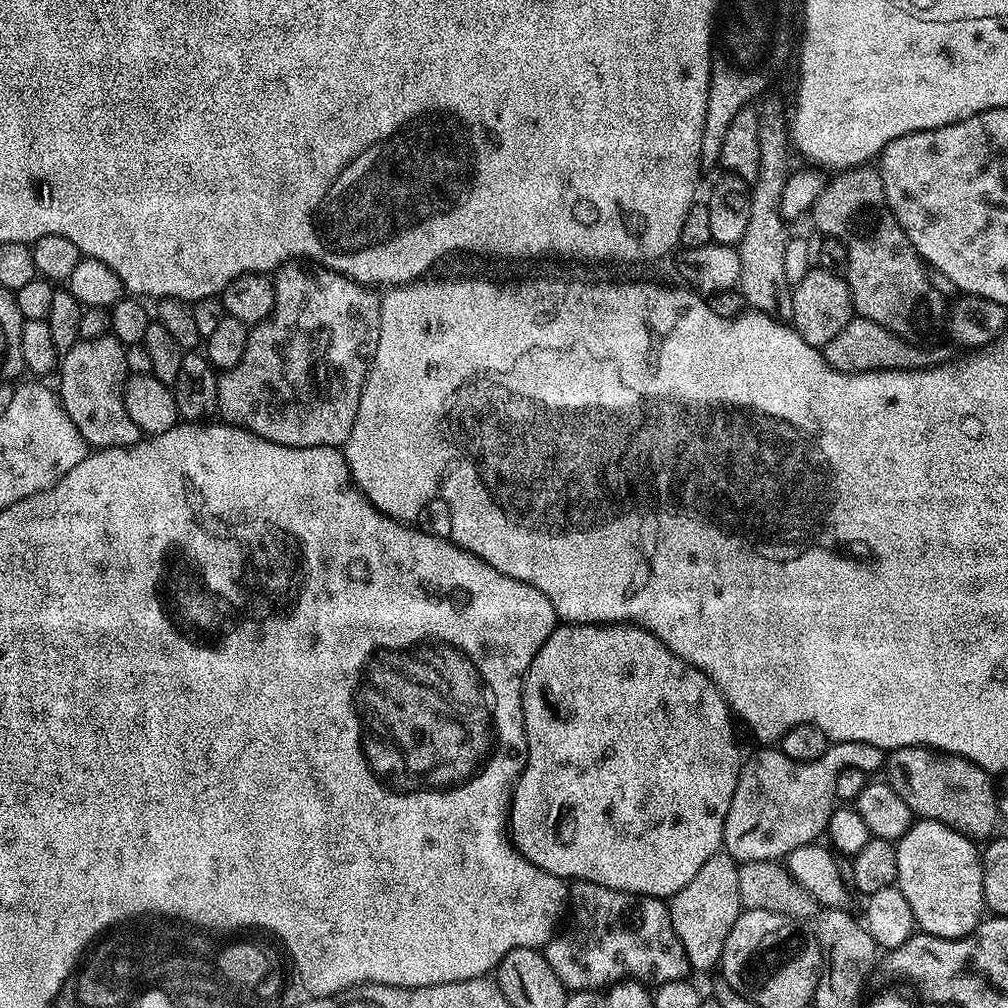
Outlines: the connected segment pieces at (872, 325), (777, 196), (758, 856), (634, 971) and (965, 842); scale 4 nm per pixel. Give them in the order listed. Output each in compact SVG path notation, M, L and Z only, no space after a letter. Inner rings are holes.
M853 315L846 326L842 326L842 330L838 330L838 334L834 334L830 342L826 342L822 351L828 365L839 372L917 372L939 368L950 360L944 342L935 346L911 344L906 338L898 338L898 334L886 330L886 326L878 326L878 322L870 322L858 315Z
M768 94L759 101L758 114L758 178L751 185L750 223L746 234L742 234L738 245L742 274L738 290L746 298L749 309L761 312L774 320L791 321L792 289L794 287L785 273L785 253L790 237L789 225L780 216L782 186L786 186L790 175L788 152L790 153L790 108L780 96Z
M870 742L829 743L822 758L814 762L798 762L786 758L779 747L764 746L761 752L743 761L734 798L726 814L723 851L738 862L774 860L787 857L798 846L817 843L825 835L828 819L837 803L838 774L847 768L857 768L869 774L883 769L885 749L870 746Z
M585 880L571 885L566 923L542 951L565 989L572 992L594 990L623 978L659 986L683 980L690 972L686 950L674 934L668 904L661 897L610 890Z
M917 819L903 838L895 841L898 878L895 887L910 902L916 927L925 936L962 938L986 916L984 865L977 845L937 820Z

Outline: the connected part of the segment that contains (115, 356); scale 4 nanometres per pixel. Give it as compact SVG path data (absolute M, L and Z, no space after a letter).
M109 334L102 338L77 340L69 352L63 353L58 360L60 388L58 395L70 422L78 426L78 434L93 449L130 448L142 438L138 426L126 414L124 384L130 375L124 357L125 345Z

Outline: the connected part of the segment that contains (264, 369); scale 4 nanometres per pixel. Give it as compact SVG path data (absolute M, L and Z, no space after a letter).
M285 266L275 273L276 306L269 319L255 325L248 334L246 354L242 362L234 368L229 368L218 379L218 406L216 411L219 419L225 424L232 424L235 428L245 428L255 436L266 438L275 444L290 446L291 448L309 448L310 446L326 446L340 448L350 438L350 430L354 430L354 418L358 414L358 402L362 398L364 384L368 380L368 368L372 364L374 354L378 350L378 334L380 333L380 301L371 287L357 283L337 272L321 271L320 280L312 272L300 268L304 266Z

